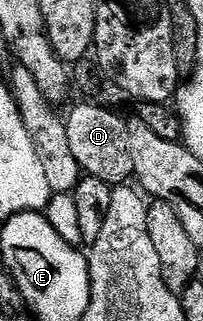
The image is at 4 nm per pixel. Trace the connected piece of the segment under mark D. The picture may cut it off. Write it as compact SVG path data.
M81 103L64 118L67 131L67 143L71 143L71 155L79 163L82 174L103 179L111 186L124 185L133 177L131 163L131 143L129 142L129 126L126 118L104 109L97 103Z

